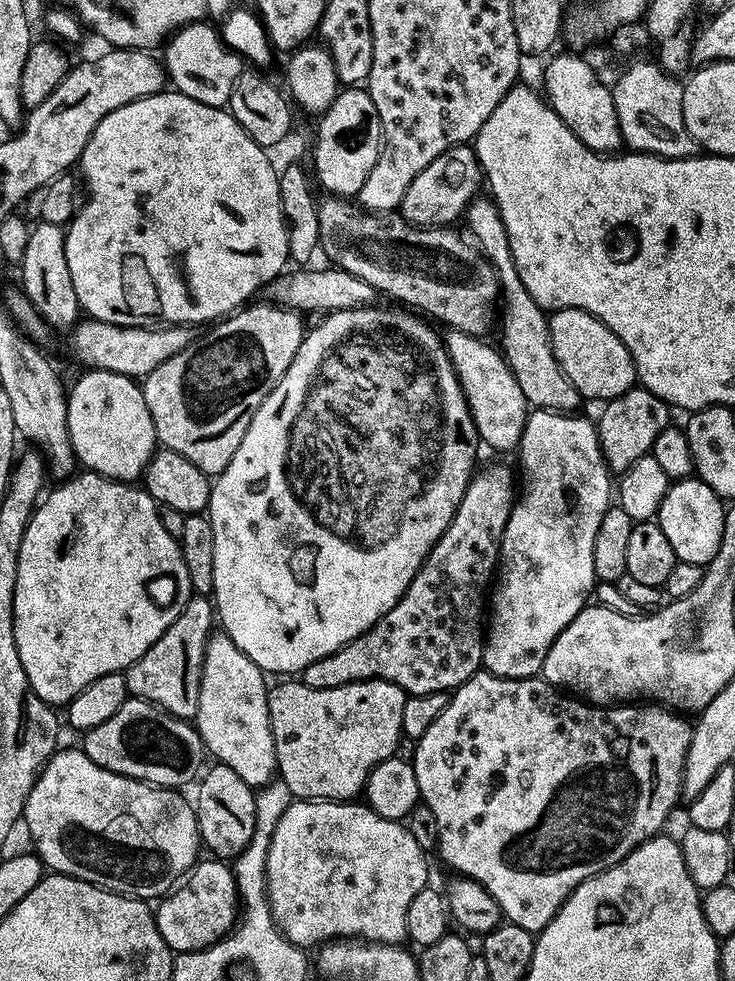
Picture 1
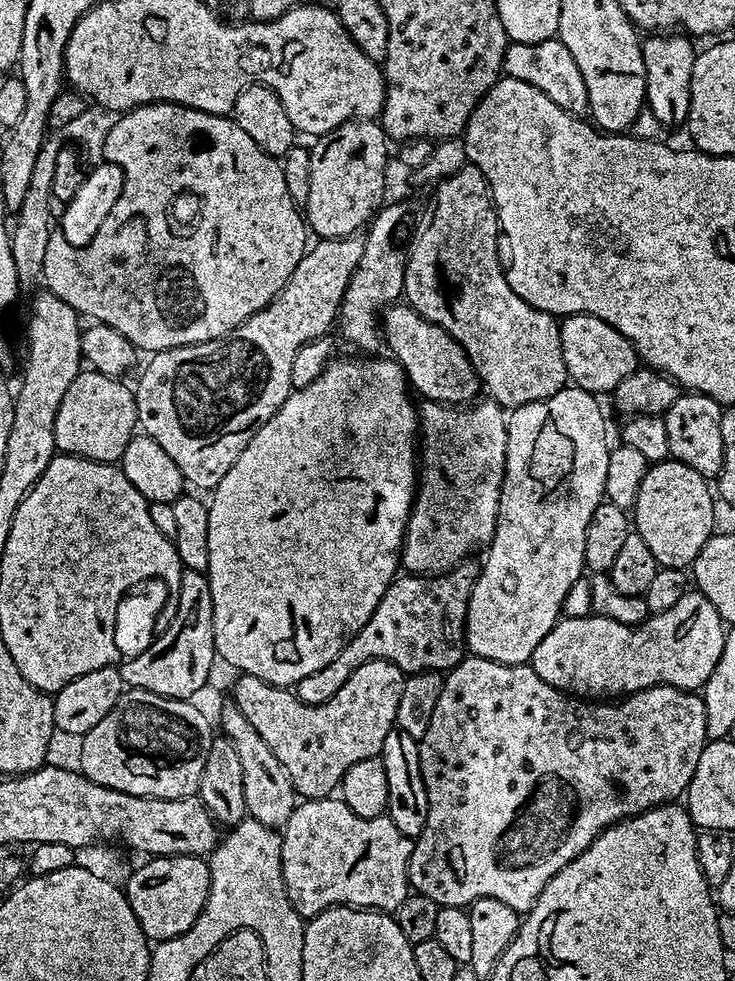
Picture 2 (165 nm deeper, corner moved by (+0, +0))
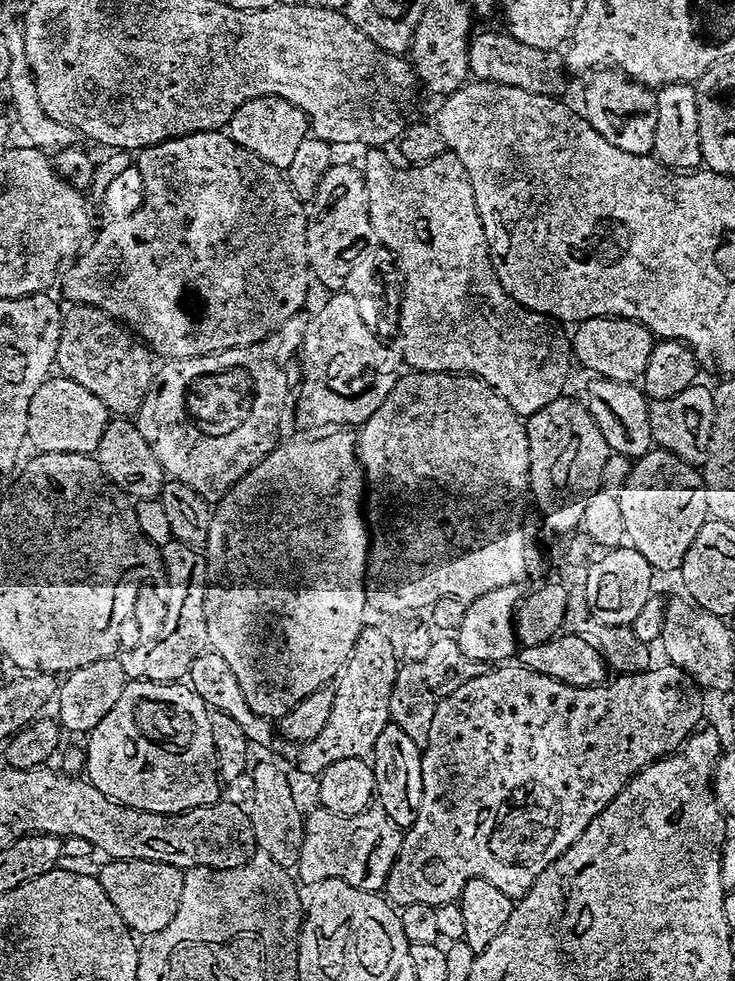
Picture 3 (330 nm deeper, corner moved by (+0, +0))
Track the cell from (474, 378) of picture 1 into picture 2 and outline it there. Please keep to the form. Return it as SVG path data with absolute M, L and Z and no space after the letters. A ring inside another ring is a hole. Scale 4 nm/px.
M397 302L384 309L382 340L385 345L392 347L391 355L404 369L411 387L417 393L420 391L425 401L464 406L481 395L480 376L469 362L464 348L449 332L434 322L423 320L407 302Z

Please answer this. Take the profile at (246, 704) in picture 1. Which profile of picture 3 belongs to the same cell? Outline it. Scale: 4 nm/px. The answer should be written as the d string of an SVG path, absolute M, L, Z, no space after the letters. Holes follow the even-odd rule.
M260 760L251 765L252 804L250 815L254 826L254 838L257 849L267 859L272 860L277 868L295 869L298 858L302 854L302 838L304 837L305 813L296 805L296 796L292 793L292 784L288 776L276 764L268 760Z

